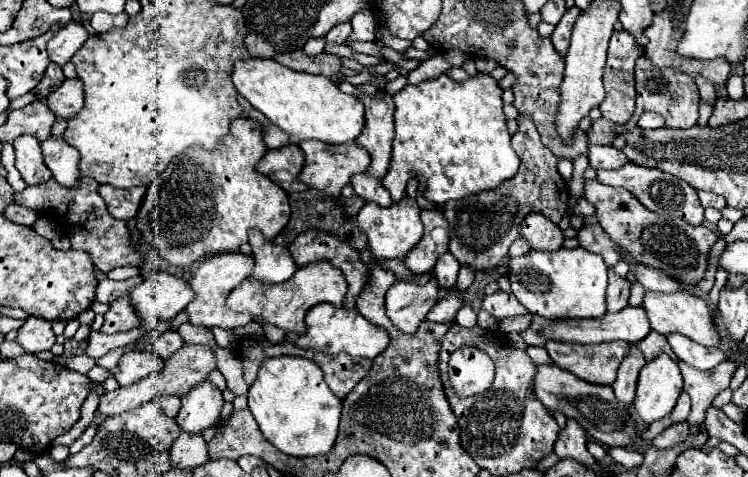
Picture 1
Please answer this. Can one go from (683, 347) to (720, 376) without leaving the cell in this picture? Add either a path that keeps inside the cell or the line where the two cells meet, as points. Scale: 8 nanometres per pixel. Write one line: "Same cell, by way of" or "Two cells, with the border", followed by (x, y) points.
Two cells, with the border (677, 359), (683, 360), (686, 364), (698, 370), (706, 371), (715, 368), (727, 358)

